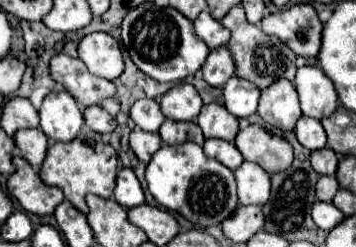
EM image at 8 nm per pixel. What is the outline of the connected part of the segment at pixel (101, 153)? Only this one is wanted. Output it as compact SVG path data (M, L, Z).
M84 129L78 133L78 137L70 143L50 143L48 155L40 169L40 179L46 185L56 185L64 191L66 199L74 203L82 213L88 213L86 195L94 193L98 197L112 197L114 185L116 185L116 173L118 173L118 157L116 151L102 141L102 135L90 129Z

